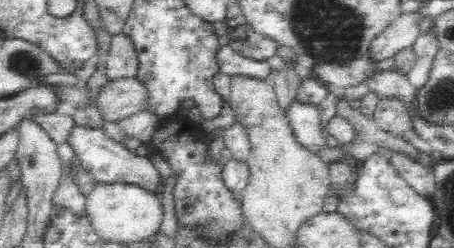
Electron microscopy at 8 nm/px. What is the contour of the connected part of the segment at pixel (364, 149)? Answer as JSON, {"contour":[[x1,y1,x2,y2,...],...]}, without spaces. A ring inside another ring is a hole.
{"contour":[[340,101,336,104,338,116,346,118,354,129,354,137,348,143,348,153,353,161,362,161,368,155,378,151,380,148,389,148,397,153,402,153,414,159,414,161,432,168,435,164,430,154,422,153,411,143,404,140,392,131,384,131,377,127,370,117,362,115,359,109,352,111,348,101]]}

